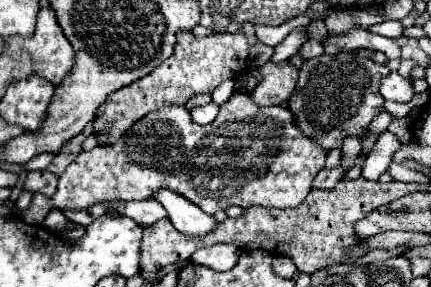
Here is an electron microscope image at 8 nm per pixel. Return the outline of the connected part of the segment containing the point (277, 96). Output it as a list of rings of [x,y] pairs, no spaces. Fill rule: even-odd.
[[[288,61],[266,63],[260,67],[262,83],[250,93],[252,101],[258,105],[280,105],[286,101],[298,81],[298,69]]]

